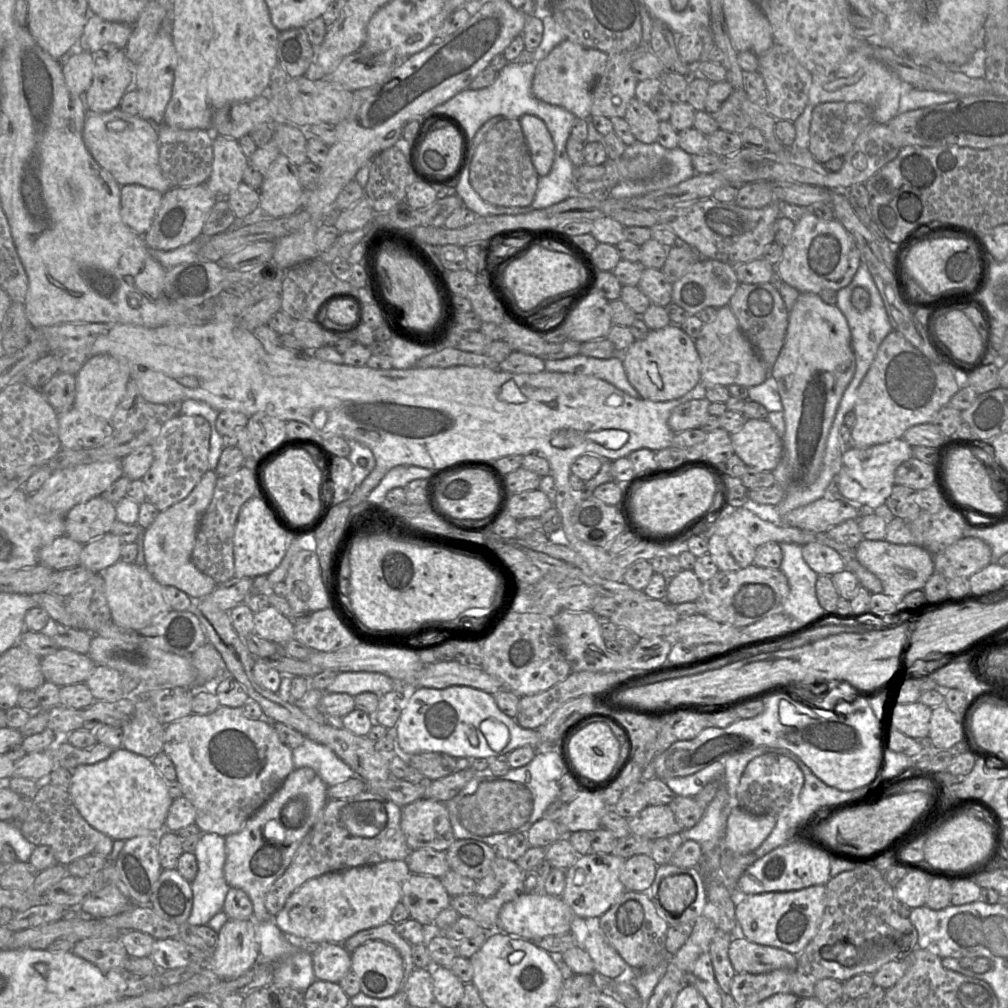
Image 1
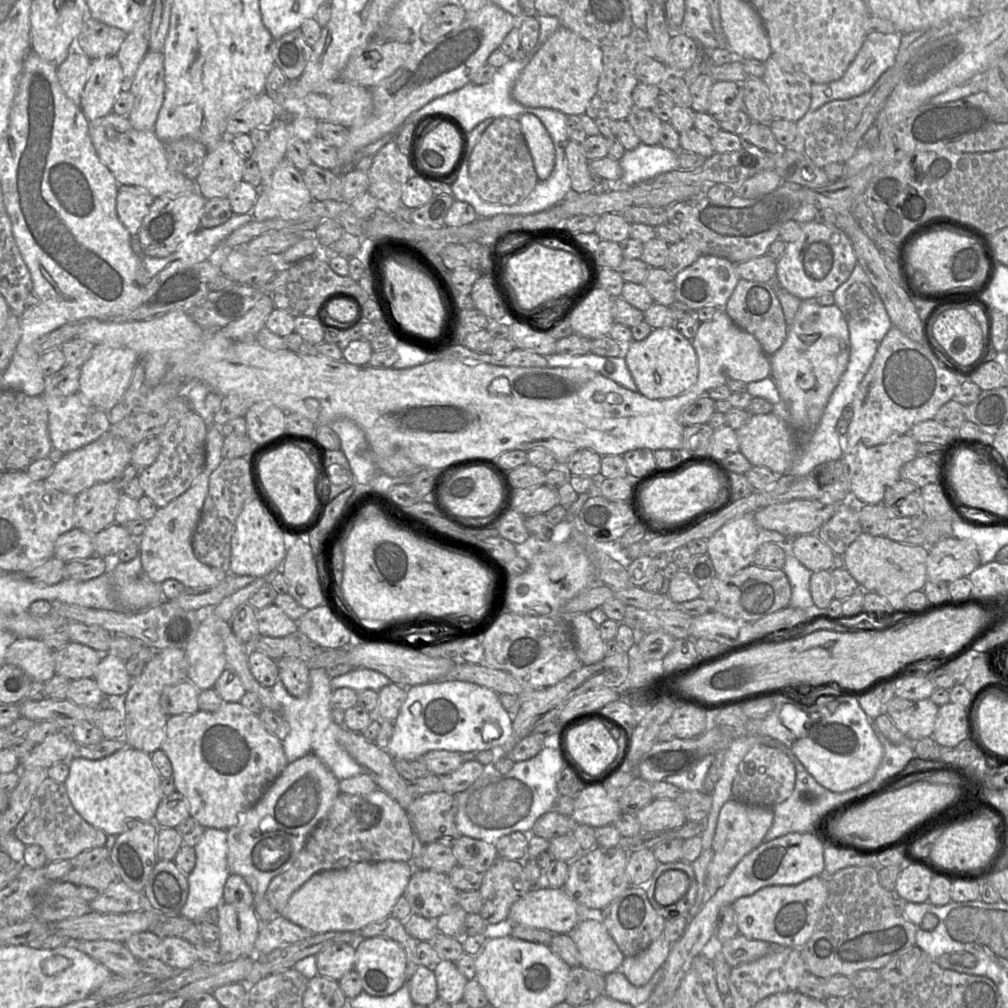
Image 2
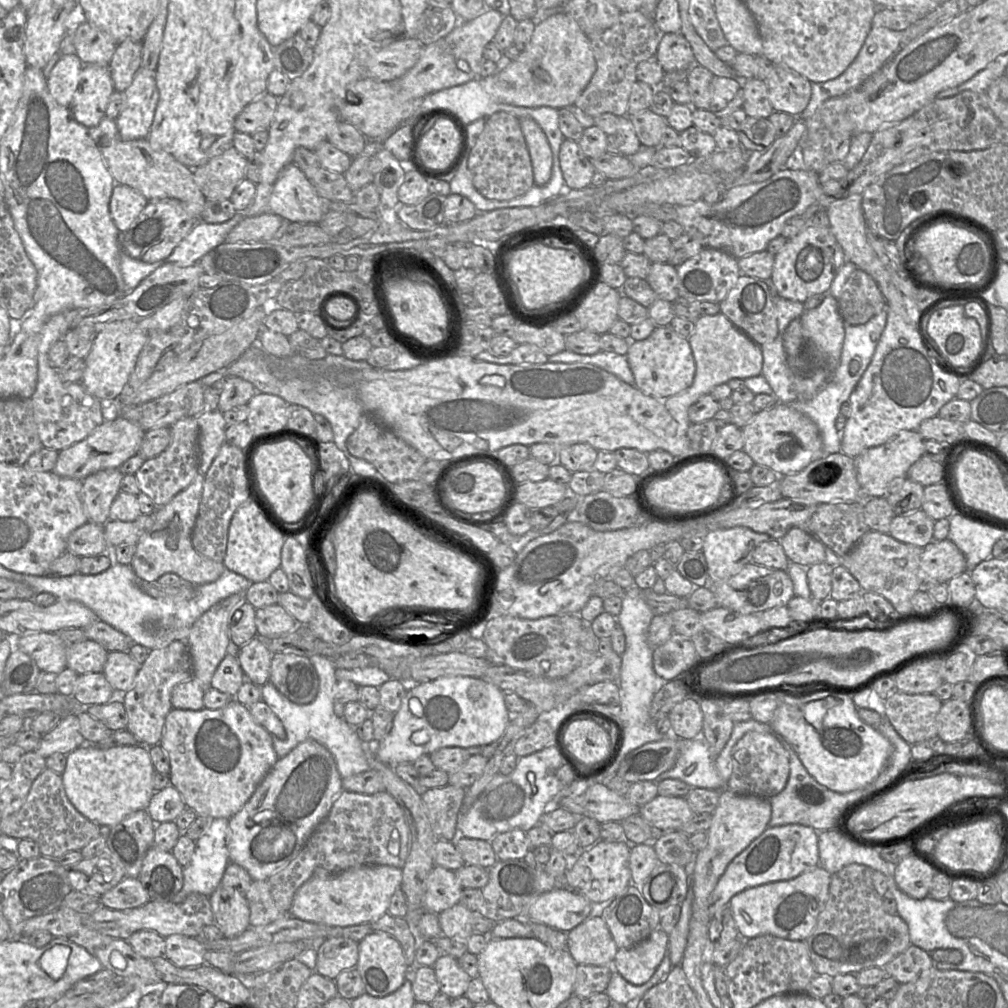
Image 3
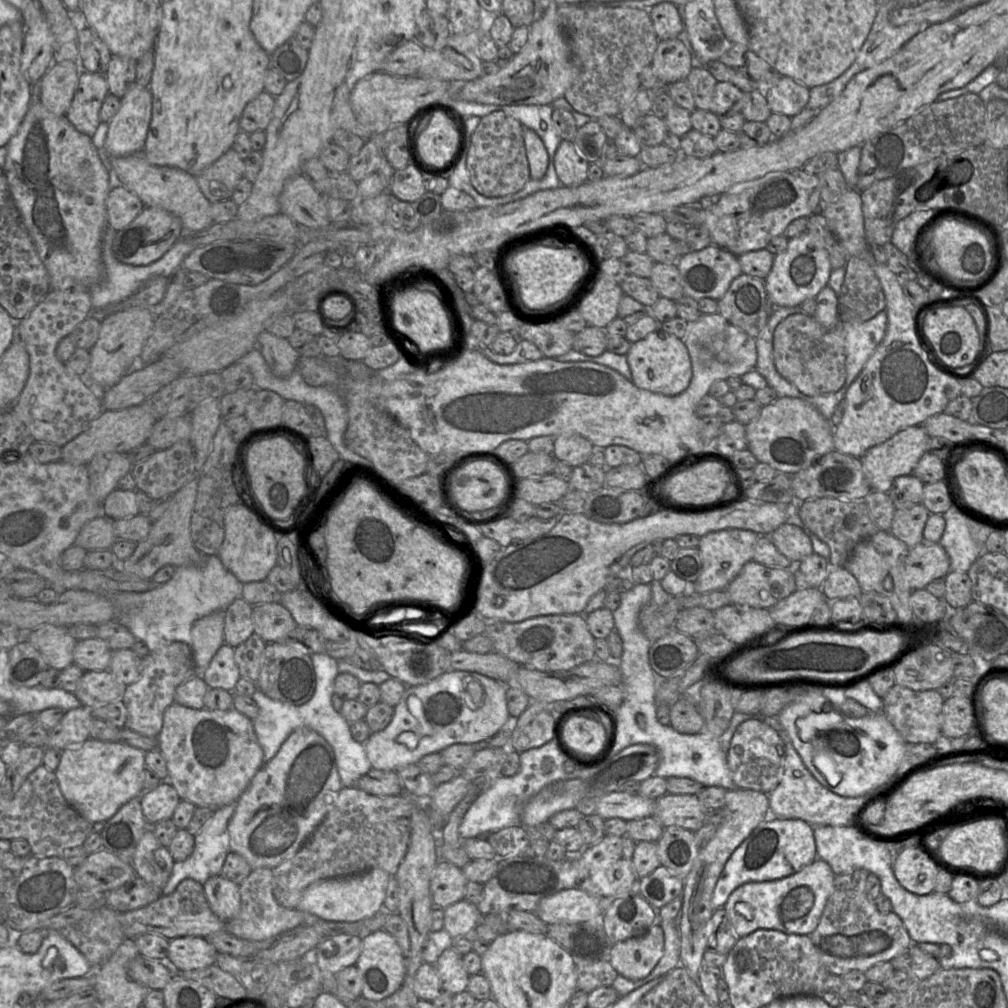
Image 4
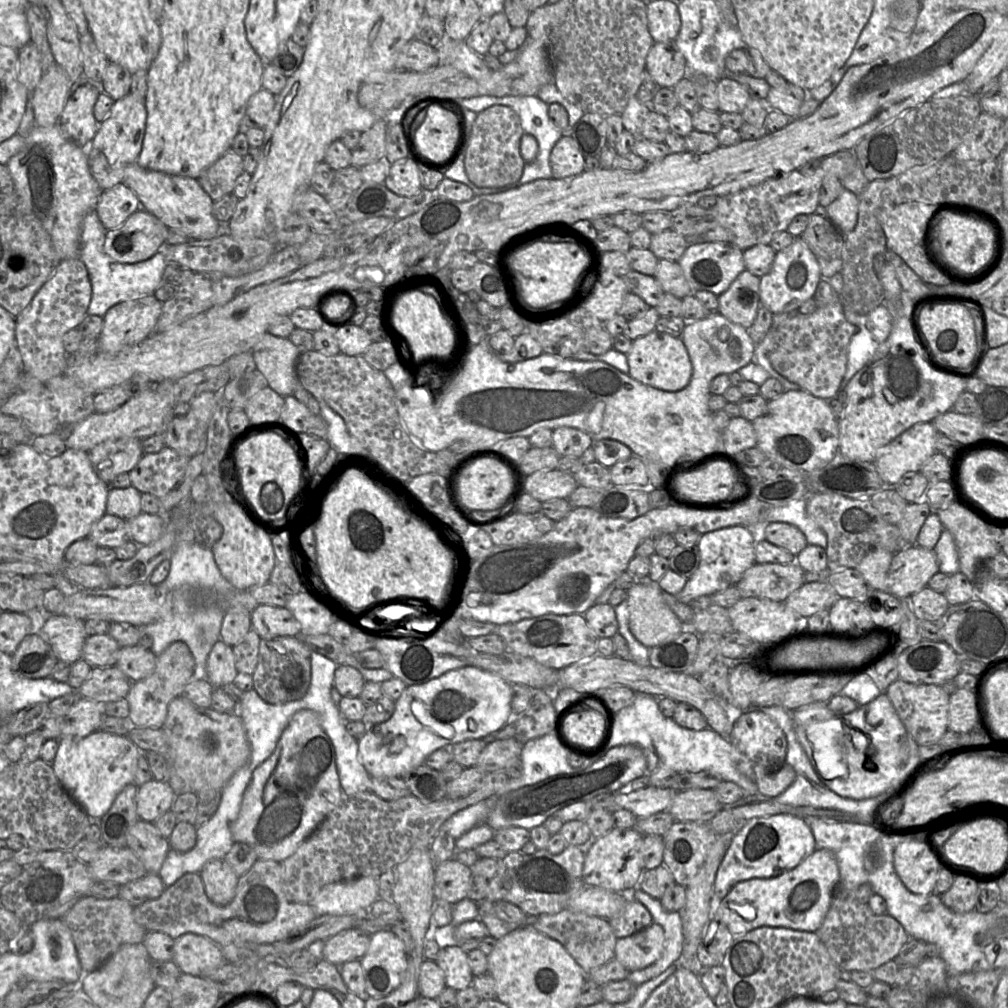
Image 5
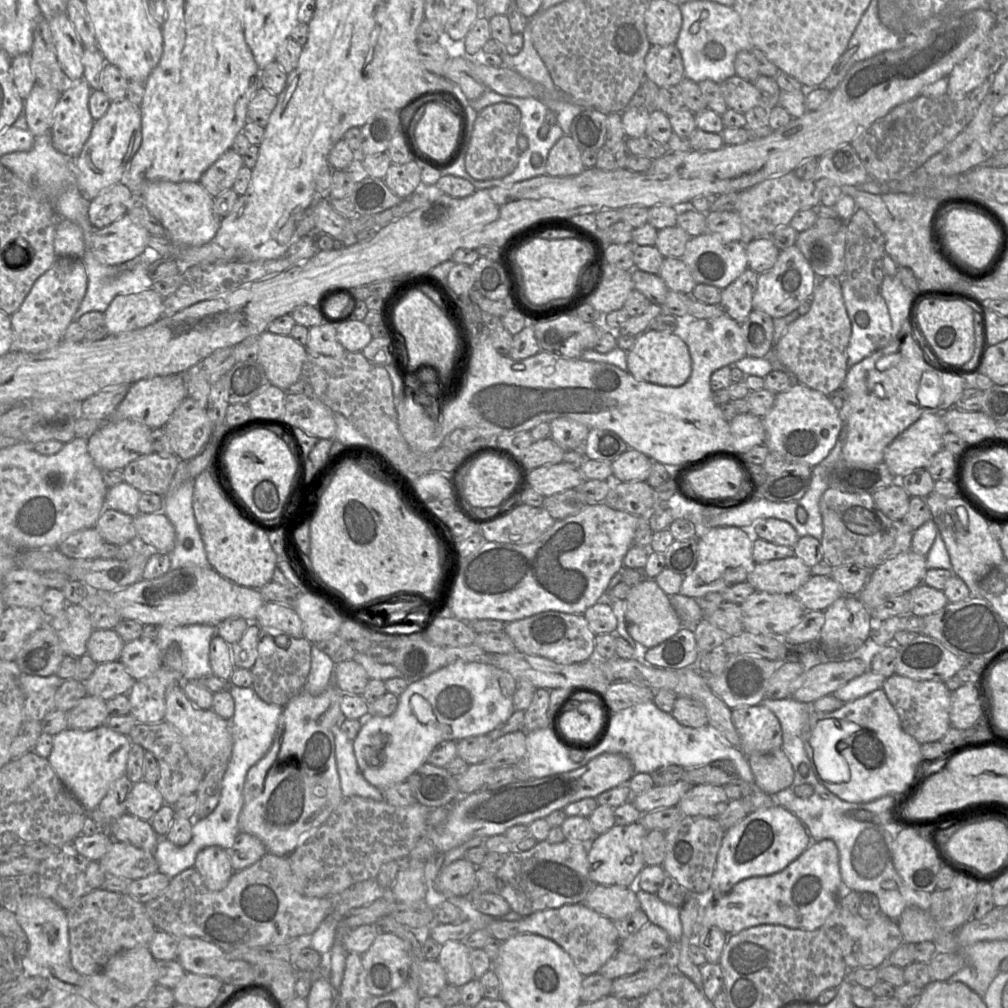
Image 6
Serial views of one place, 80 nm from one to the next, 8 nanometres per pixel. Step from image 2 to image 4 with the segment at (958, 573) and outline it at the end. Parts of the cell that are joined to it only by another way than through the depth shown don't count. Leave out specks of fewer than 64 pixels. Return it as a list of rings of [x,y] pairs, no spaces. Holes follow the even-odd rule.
[[[923,541],[909,549],[904,560],[903,579],[912,590],[924,589],[927,584],[950,571],[950,559],[940,543]]]

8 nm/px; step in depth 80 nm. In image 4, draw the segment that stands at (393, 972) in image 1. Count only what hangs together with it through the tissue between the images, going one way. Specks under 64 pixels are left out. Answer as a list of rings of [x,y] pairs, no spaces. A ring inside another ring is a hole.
[[[384,929],[365,935],[362,949],[355,964],[362,976],[362,996],[371,1001],[383,1000],[394,994],[403,984],[407,974],[407,960],[397,940]]]

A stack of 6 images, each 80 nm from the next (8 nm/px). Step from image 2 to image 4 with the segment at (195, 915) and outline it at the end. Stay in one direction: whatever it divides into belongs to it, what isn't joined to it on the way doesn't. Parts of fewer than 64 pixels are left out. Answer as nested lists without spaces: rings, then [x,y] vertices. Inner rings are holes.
[[[236,803],[215,810],[214,815],[195,835],[195,846],[192,854],[184,861],[175,861],[170,878],[163,887],[162,895],[171,894],[178,884],[186,878],[194,879],[203,885],[210,877],[221,874],[227,854],[230,852],[228,824],[235,810]]]

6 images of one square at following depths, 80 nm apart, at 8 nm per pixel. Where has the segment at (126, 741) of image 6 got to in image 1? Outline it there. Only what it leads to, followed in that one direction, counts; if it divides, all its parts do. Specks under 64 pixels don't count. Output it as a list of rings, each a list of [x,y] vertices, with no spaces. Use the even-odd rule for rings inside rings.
[[[123,746],[105,760],[74,768],[68,792],[87,823],[113,840],[125,841],[166,830],[165,821],[173,802],[166,780],[152,760]]]

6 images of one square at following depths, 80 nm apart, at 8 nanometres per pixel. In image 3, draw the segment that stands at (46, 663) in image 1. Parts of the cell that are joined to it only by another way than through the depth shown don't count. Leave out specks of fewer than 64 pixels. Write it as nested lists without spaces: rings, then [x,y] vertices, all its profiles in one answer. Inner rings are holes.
[[[93,640],[67,645],[67,667],[78,675],[103,672],[107,656],[108,651]]]

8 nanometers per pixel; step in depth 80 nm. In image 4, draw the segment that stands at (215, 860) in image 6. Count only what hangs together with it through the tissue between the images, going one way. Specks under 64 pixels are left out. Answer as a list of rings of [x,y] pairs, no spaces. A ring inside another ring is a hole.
[[[220,874],[210,877],[203,887],[210,908],[219,919],[226,922],[237,917],[241,908],[238,884]]]

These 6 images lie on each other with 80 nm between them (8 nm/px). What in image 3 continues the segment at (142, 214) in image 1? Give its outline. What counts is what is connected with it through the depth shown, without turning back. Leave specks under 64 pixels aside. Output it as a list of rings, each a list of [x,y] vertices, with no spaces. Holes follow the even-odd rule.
[[[115,183],[109,211],[120,233],[131,227],[148,203],[149,200],[138,191],[127,185]]]

